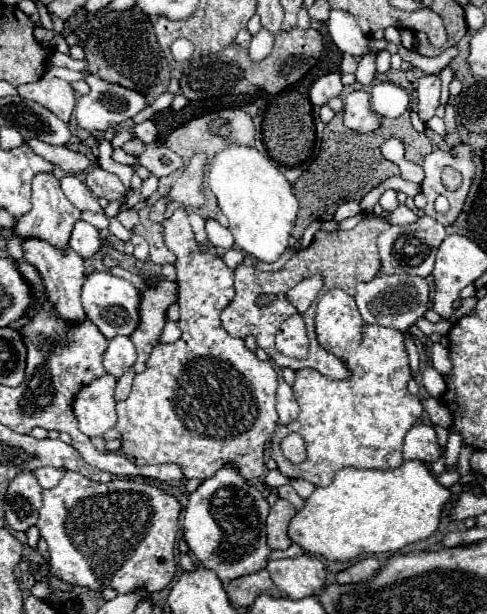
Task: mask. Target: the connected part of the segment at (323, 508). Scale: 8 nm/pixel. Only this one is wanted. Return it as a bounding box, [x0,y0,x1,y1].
[288,461,450,561]

